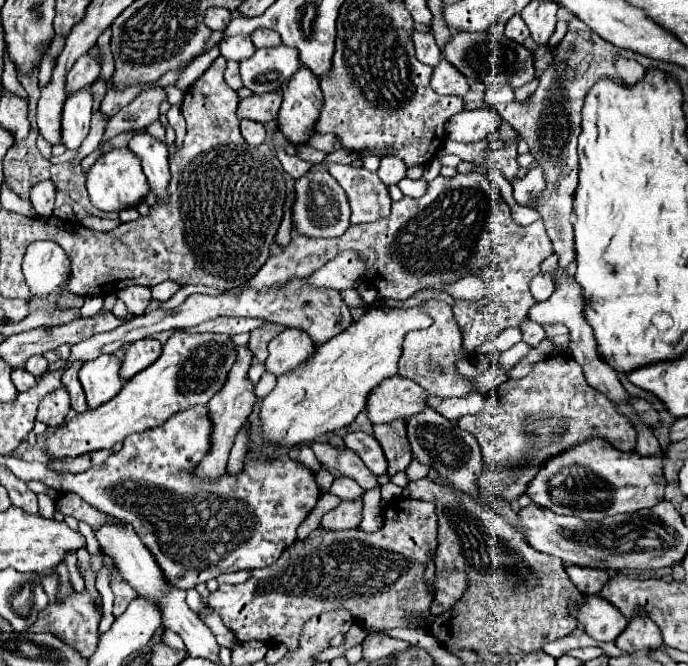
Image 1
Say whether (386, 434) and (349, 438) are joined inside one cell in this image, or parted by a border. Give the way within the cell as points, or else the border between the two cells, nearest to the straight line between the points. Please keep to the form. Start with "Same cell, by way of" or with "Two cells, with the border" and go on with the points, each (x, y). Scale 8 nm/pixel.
Two cells, with the border (373, 434), (373, 436), (378, 440), (378, 443), (380, 443), (380, 445), (382, 446), (382, 449), (384, 450), (384, 455), (388, 460), (387, 473)

